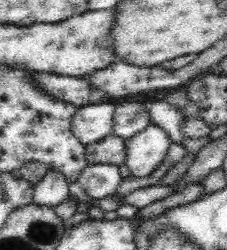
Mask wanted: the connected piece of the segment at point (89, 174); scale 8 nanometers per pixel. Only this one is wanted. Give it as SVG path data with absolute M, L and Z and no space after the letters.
M95 163L81 170L78 178L83 191L95 199L103 199L116 193L117 186L123 181L118 165Z

